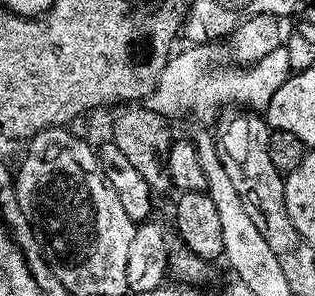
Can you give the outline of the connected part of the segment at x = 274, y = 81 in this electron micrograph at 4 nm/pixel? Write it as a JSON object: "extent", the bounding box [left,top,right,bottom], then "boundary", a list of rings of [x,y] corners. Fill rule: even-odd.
{"extent":[140,43,292,120],"boundary":[[[199,43],[187,48],[188,50],[182,51],[179,49],[167,62],[153,95],[146,96],[140,103],[141,107],[169,120],[174,120],[179,113],[192,112],[198,116],[212,114],[221,106],[232,106],[235,103],[246,110],[264,112],[274,93],[292,74],[288,52],[284,46],[270,52],[270,55],[258,62],[238,66],[215,64],[210,60],[209,43]]]}

